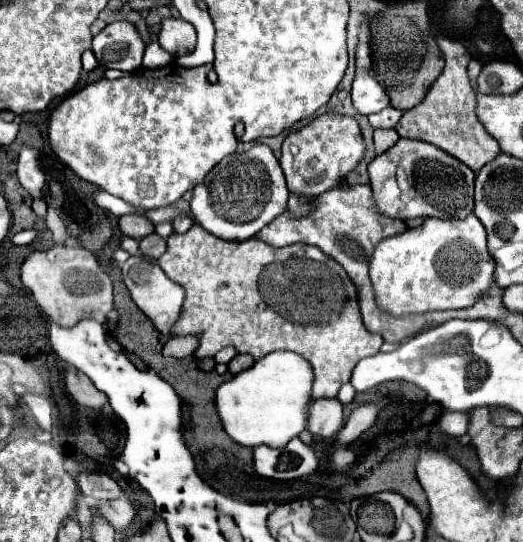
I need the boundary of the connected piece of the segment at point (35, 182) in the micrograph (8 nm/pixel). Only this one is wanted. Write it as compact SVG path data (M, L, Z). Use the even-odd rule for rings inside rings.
M24 147L17 159L17 177L19 183L31 193L31 197L41 197L41 189L45 185L45 173L40 167L40 151L32 147Z

